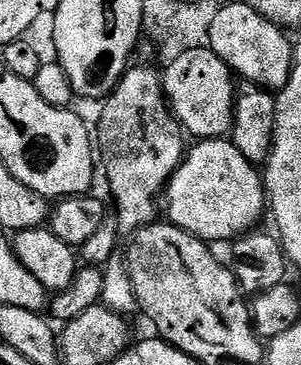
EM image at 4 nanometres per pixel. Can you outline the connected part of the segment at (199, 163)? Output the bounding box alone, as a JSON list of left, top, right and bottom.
[165,137,268,245]

